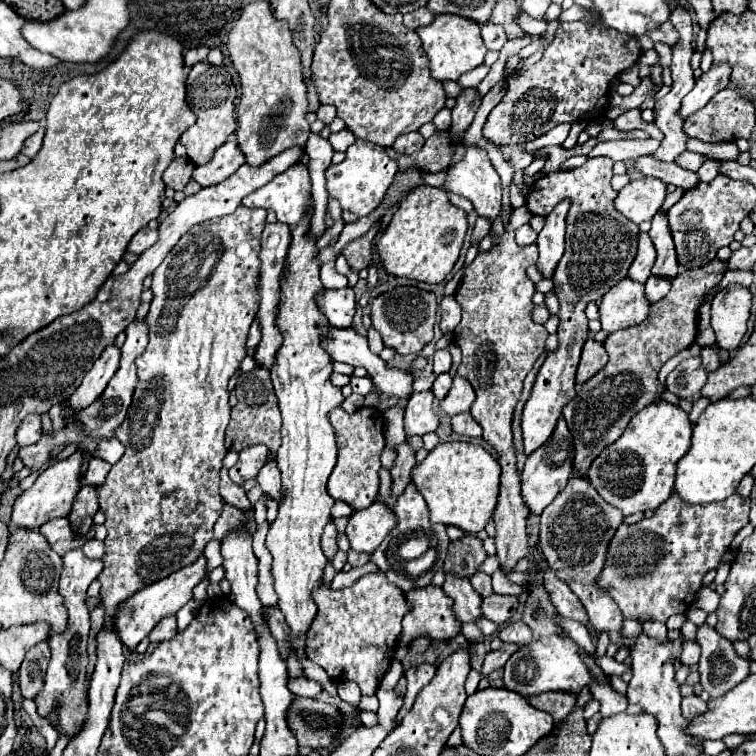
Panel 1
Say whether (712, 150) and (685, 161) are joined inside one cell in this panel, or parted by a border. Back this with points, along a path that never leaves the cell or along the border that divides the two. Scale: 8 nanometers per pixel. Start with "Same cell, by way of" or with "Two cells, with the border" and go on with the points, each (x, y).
Two cells, with the border (687, 150), (689, 150), (690, 152), (697, 152), (698, 154), (704, 154), (709, 159)

